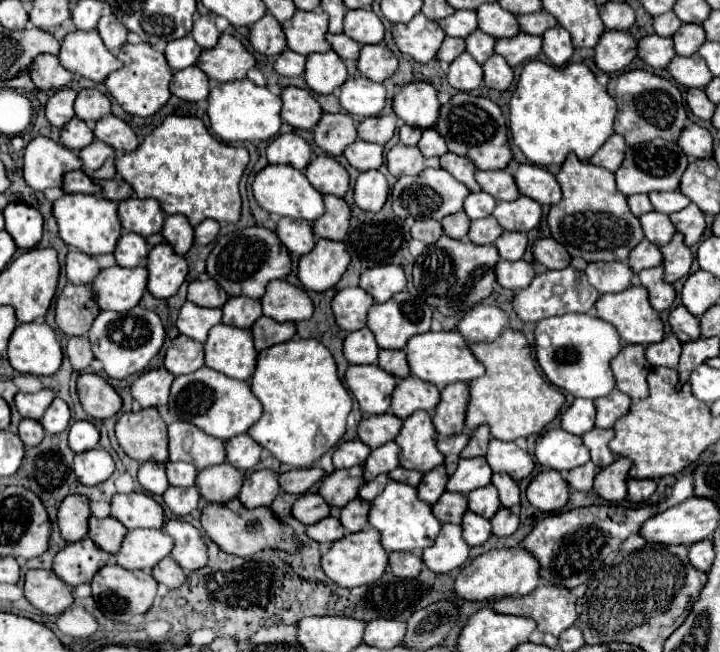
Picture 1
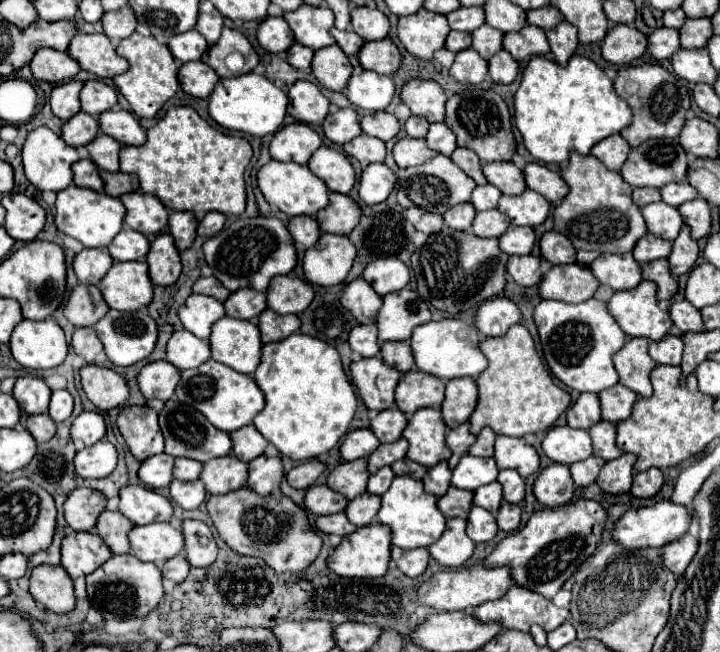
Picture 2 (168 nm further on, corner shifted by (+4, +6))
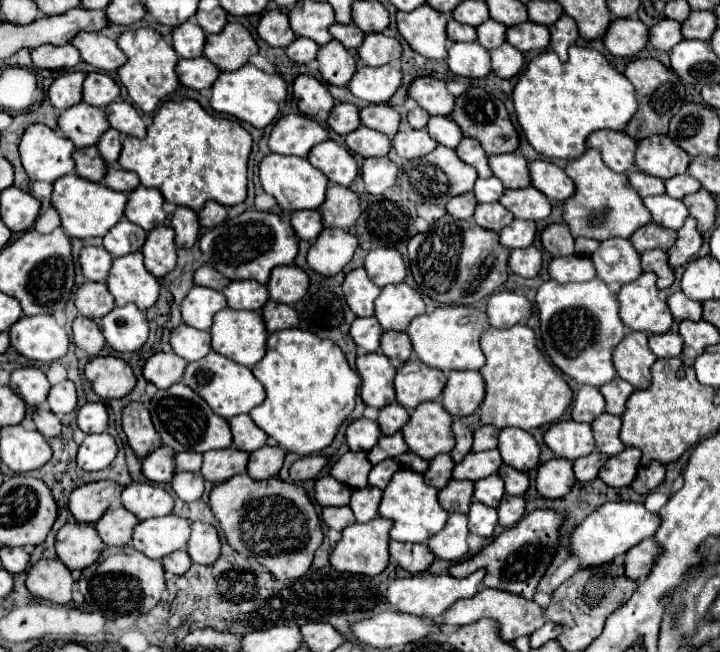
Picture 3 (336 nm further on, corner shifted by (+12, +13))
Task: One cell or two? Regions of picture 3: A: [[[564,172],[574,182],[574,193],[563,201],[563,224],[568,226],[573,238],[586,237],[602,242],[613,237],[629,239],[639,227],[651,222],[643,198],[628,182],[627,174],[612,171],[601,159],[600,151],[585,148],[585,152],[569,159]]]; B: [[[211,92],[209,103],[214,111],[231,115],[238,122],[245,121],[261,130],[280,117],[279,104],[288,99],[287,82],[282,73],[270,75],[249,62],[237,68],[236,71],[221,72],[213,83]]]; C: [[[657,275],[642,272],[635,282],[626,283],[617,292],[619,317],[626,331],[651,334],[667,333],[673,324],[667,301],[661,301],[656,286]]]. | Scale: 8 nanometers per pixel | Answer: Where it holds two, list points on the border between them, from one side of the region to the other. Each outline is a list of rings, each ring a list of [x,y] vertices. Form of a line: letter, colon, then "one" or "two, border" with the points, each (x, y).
A: one
B: one
C: one

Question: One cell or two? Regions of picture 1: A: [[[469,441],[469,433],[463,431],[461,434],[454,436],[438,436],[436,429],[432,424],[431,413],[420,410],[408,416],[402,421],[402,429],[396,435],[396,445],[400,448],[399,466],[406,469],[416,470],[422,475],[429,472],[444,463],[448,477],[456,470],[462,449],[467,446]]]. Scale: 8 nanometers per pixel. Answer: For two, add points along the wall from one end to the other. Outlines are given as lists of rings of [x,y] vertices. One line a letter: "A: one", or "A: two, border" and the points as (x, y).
A: two, border (438, 436), (436, 438), (436, 448), (442, 454), (443, 462)

